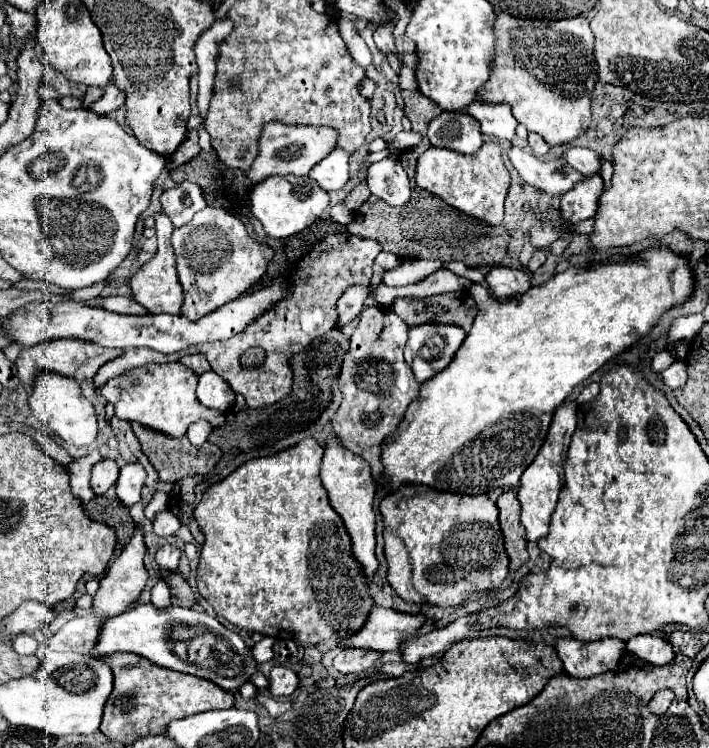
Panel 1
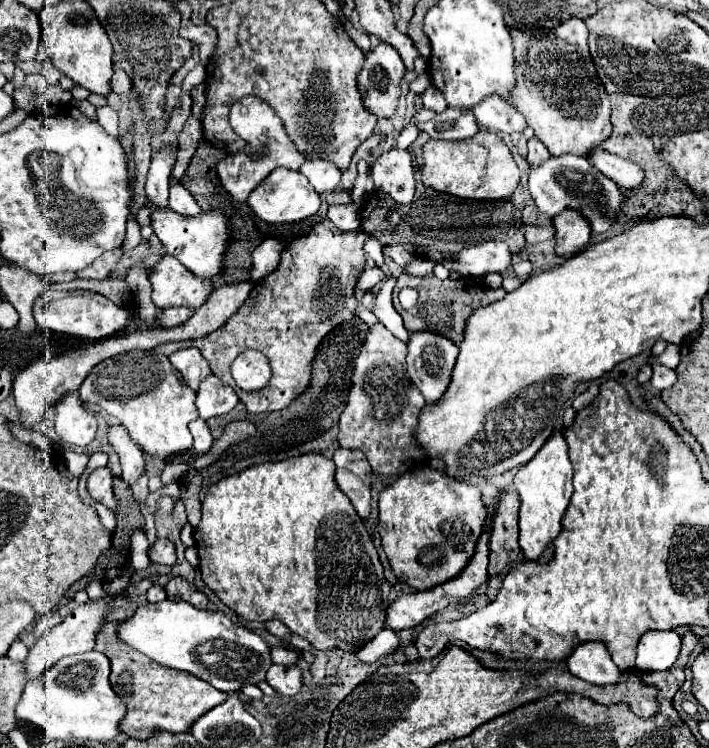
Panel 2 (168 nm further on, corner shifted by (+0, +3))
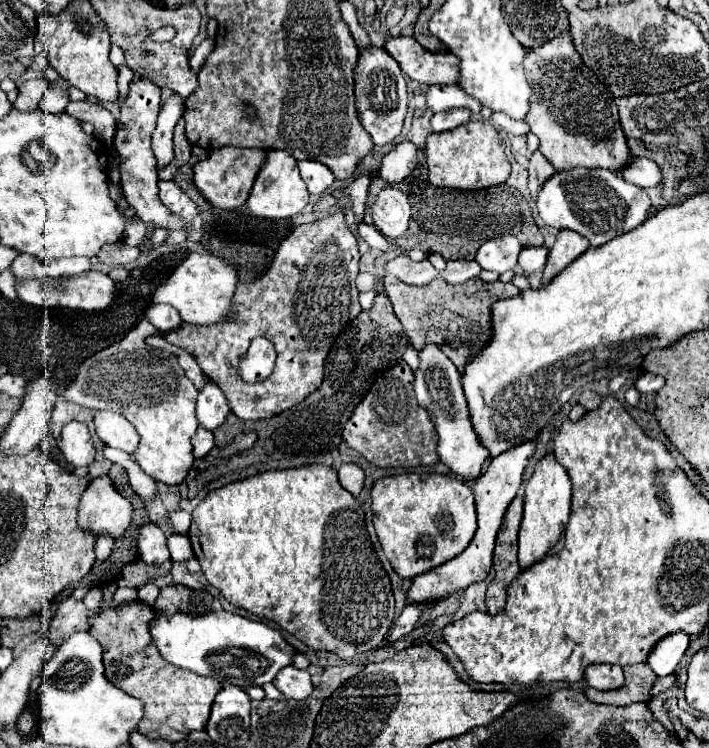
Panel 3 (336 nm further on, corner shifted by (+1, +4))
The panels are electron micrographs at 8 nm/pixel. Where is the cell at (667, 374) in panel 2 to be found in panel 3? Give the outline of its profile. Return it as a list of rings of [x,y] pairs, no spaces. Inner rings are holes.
[[[642,373],[642,375],[634,381],[634,387],[636,387],[640,393],[656,393],[662,385],[664,385],[664,377],[654,375],[654,373]]]

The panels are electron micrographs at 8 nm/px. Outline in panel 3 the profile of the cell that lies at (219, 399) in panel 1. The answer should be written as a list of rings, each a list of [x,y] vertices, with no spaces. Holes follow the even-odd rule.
[[[208,381],[204,389],[200,389],[198,403],[196,403],[196,417],[200,425],[214,431],[224,423],[228,413],[230,413],[230,405],[226,395],[214,381]]]

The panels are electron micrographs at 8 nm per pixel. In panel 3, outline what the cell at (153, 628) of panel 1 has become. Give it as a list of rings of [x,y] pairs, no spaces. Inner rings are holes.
[[[154,609],[154,619],[150,621],[148,631],[152,643],[168,663],[198,675],[214,677],[222,685],[230,683],[236,687],[250,687],[274,681],[276,673],[290,665],[292,655],[296,653],[292,645],[284,641],[280,631],[262,621],[252,621],[228,611],[210,611],[206,615],[166,615],[164,611]]]

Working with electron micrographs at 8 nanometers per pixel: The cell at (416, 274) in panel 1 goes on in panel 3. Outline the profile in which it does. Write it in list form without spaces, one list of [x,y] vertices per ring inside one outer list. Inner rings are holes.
[[[504,235],[498,239],[486,241],[476,253],[476,263],[486,271],[504,273],[514,269],[520,251],[522,251],[522,245],[516,241],[516,237]]]

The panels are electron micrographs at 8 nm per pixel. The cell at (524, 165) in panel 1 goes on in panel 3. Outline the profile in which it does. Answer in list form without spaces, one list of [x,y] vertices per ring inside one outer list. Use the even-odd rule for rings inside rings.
[[[576,167],[570,171],[556,171],[540,187],[536,205],[546,225],[556,229],[572,229],[584,235],[594,247],[636,229],[650,215],[650,199],[646,191],[626,183],[610,169]]]

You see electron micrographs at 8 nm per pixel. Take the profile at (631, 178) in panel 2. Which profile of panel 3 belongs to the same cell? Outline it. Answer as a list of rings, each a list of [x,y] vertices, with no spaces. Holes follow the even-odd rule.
[[[632,157],[632,161],[622,165],[618,173],[628,183],[638,185],[638,187],[654,187],[662,181],[662,173],[660,173],[658,165],[650,159],[644,159],[644,157]]]

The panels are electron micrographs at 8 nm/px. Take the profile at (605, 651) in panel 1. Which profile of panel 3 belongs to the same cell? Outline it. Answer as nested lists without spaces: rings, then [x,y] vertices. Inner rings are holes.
[[[588,665],[584,671],[584,679],[590,687],[608,691],[608,689],[618,689],[624,683],[624,673],[620,665]]]

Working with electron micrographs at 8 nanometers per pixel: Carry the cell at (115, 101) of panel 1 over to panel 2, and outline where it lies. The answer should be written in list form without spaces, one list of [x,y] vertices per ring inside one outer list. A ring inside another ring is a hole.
[[[115,70],[113,80],[111,80],[111,88],[115,94],[127,94],[131,90],[131,78],[123,72],[123,70]]]

